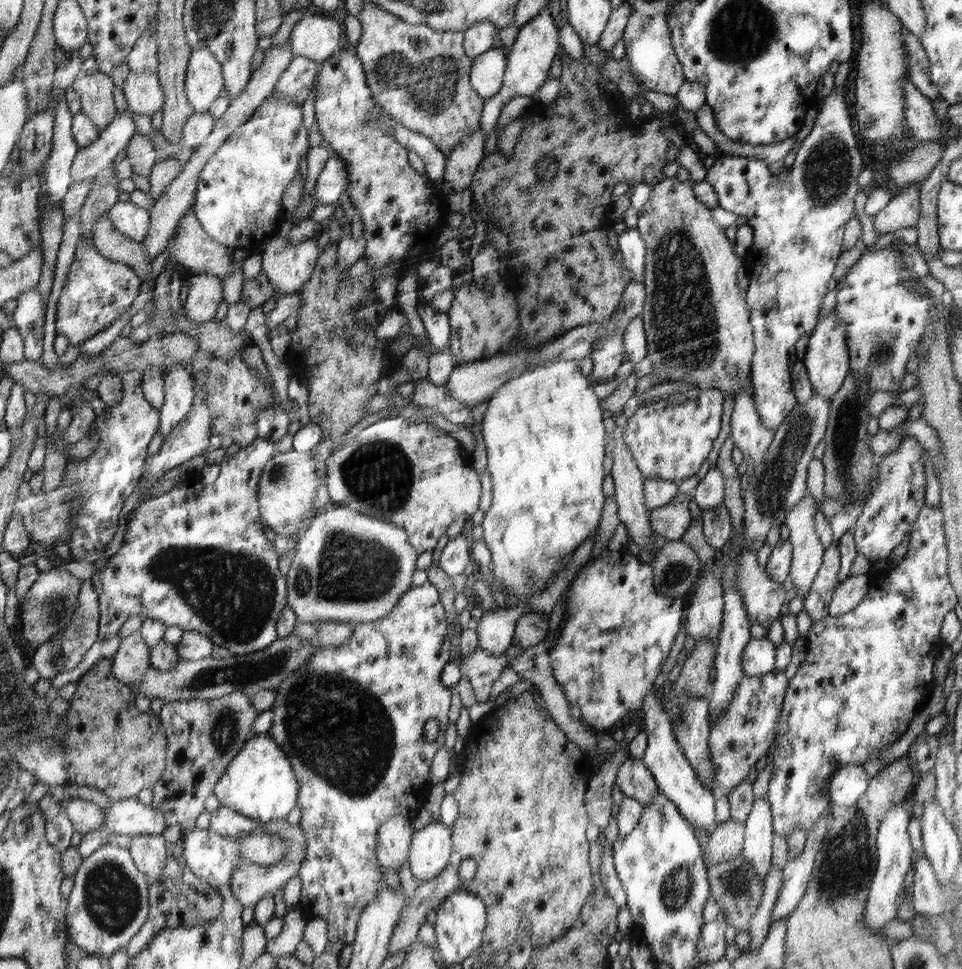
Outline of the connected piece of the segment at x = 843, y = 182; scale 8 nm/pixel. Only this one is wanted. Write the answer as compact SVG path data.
M835 88L827 93L826 98L820 100L818 104L820 112L816 116L814 126L808 133L808 136L802 140L802 144L794 150L796 154L795 161L791 168L788 170L786 181L778 182L778 178L772 176L770 170L767 168L767 162L758 160L757 158L750 156L734 156L728 154L719 155L716 158L714 164L708 169L705 180L708 184L714 187L714 191L718 196L719 206L728 212L734 212L738 216L745 216L747 218L748 226L751 226L753 230L753 241L749 248L748 254L743 257L744 266L749 269L750 284L746 288L746 302L748 304L748 310L750 310L750 324L752 324L752 330L754 332L754 355L752 355L752 364L750 367L750 376L752 376L752 390L751 394L755 400L755 408L760 416L760 423L770 431L776 430L782 425L782 422L786 420L788 414L798 405L798 402L792 390L792 380L790 380L790 346L794 346L802 336L806 334L810 335L810 330L814 330L816 322L818 322L818 314L820 314L820 306L822 306L822 300L824 296L828 294L828 282L832 280L832 272L836 268L836 262L838 262L838 256L840 256L840 244L842 244L842 235L844 235L844 225L846 221L852 218L852 210L854 210L854 196L856 196L856 190L858 190L858 184L856 184L856 177L862 172L862 154L858 152L858 144L856 144L856 136L852 132L852 126L850 126L850 114L848 114L848 108L846 108L846 102L844 102L844 92L836 92Z

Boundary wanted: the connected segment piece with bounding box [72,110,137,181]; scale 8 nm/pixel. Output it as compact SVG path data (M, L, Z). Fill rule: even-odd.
M130 110L117 112L112 124L100 131L98 140L83 149L78 148L72 162L72 181L86 177L95 178L99 170L112 165L120 151L126 148L134 132L137 132L132 115Z

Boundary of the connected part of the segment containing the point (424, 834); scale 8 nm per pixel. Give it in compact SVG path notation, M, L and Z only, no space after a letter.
M439 820L414 832L408 864L414 880L427 882L446 869L452 854L452 831Z

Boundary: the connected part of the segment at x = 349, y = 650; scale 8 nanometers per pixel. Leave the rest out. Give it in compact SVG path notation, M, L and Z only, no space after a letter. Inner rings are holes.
M426 582L422 586L412 586L399 600L399 604L391 610L390 614L379 621L352 623L354 633L352 639L338 647L320 647L310 655L310 659L292 671L289 676L276 689L276 700L273 703L274 717L272 727L268 734L287 752L288 758L298 776L300 786L298 808L302 810L302 819L298 824L306 834L306 855L300 863L298 876L302 880L302 896L300 903L303 904L305 913L315 918L324 919L327 927L327 936L330 941L342 942L344 945L352 945L355 935L358 933L358 923L363 910L367 909L372 901L379 895L383 887L382 874L378 858L379 830L384 823L392 820L394 816L406 815L414 818L422 802L425 802L427 791L430 790L430 762L436 755L436 751L444 746L440 738L428 742L424 736L424 723L432 717L440 721L440 733L444 733L444 726L448 728L448 710L452 702L452 692L440 682L442 668L450 662L450 640L448 640L448 625L446 624L446 612L440 602L440 592L434 584Z

